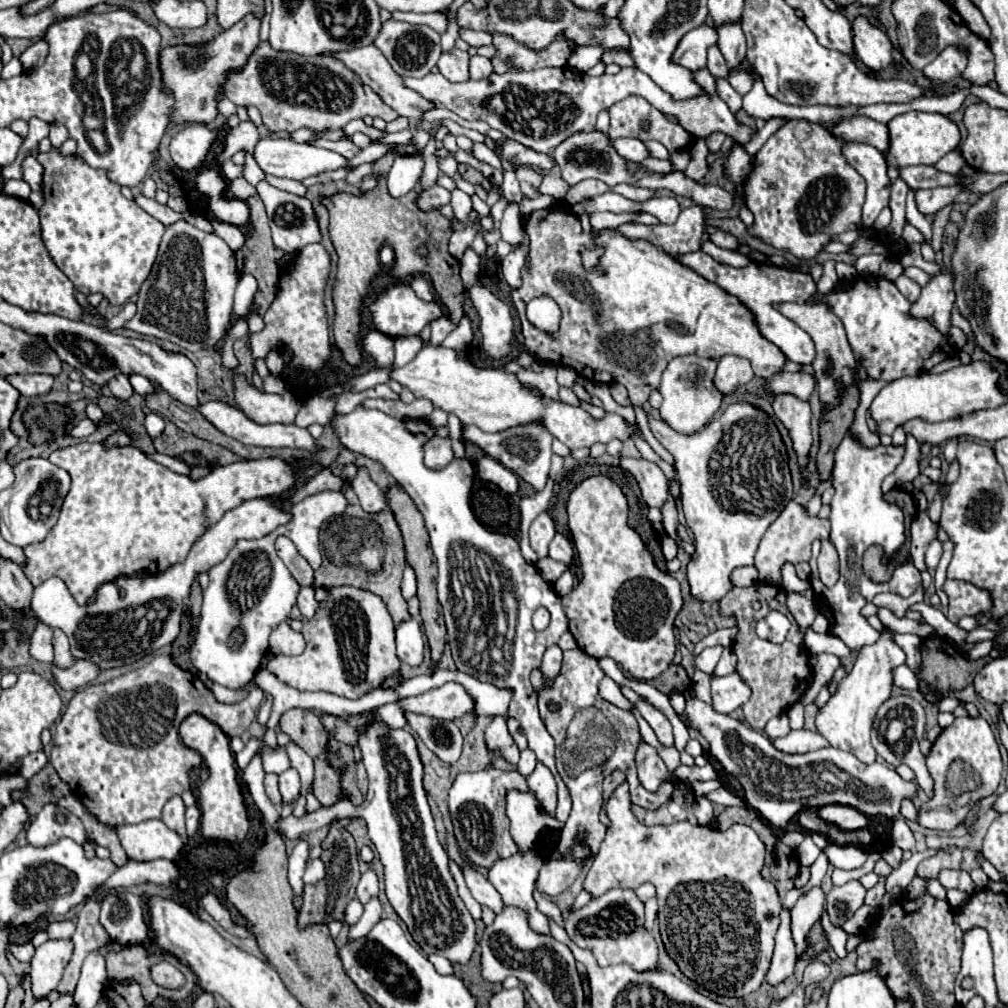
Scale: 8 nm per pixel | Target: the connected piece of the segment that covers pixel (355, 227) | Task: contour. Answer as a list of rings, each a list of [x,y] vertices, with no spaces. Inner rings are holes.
[[[385,179],[369,191],[369,195],[335,195],[325,199],[323,203],[329,209],[331,223],[331,241],[339,255],[337,281],[333,289],[335,301],[335,323],[333,335],[335,343],[343,353],[343,359],[351,367],[361,367],[363,349],[361,349],[361,309],[363,301],[371,289],[373,279],[383,273],[379,263],[379,249],[389,245],[395,251],[395,263],[391,267],[391,277],[405,281],[411,275],[429,275],[435,293],[447,309],[447,319],[451,323],[459,323],[463,317],[463,301],[467,299],[467,291],[463,287],[459,275],[459,261],[447,251],[447,241],[453,233],[453,223],[439,211],[421,211],[415,205],[417,191],[409,191],[405,199],[393,199],[387,193]]]

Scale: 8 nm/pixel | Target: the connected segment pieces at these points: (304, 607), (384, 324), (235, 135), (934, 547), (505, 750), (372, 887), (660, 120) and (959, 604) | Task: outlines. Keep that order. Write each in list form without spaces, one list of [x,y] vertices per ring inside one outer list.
[[[301,587],[299,589],[299,597],[297,597],[297,607],[303,613],[303,619],[311,619],[319,607],[319,603],[315,601],[315,591],[313,587]]]
[[[397,283],[393,287],[389,287],[385,293],[379,293],[377,299],[371,303],[371,315],[373,315],[373,323],[375,327],[389,335],[389,337],[407,337],[407,335],[417,335],[427,323],[439,319],[443,315],[441,307],[433,301],[433,303],[425,303],[421,301],[413,289],[407,283]]]
[[[245,121],[245,123],[241,123],[239,127],[231,129],[231,133],[229,133],[227,139],[225,139],[225,149],[223,149],[223,153],[217,157],[217,161],[219,161],[219,163],[225,163],[227,159],[231,159],[231,157],[233,157],[237,151],[241,151],[241,149],[245,149],[245,151],[249,151],[249,153],[253,155],[257,141],[259,141],[259,131],[257,131],[257,127],[253,125],[253,121]]]
[[[933,541],[933,543],[929,545],[927,553],[925,553],[925,563],[927,563],[927,569],[929,569],[929,571],[933,571],[933,569],[937,567],[941,555],[943,555],[943,547],[941,547],[941,543],[939,543],[939,541]]]
[[[495,717],[489,723],[489,727],[485,729],[485,745],[489,751],[499,753],[511,765],[517,765],[519,749],[507,731],[507,719],[505,717]]]
[[[369,869],[367,873],[361,875],[361,881],[357,885],[357,899],[365,905],[367,901],[371,901],[373,897],[377,897],[379,893],[379,883],[377,883],[377,875],[373,869]]]
[[[629,95],[627,99],[623,101],[617,101],[613,103],[609,109],[609,117],[611,117],[611,127],[609,127],[609,137],[635,137],[639,141],[649,141],[649,139],[655,139],[659,143],[663,143],[667,147],[669,153],[685,147],[687,143],[691,145],[691,135],[681,127],[681,125],[675,125],[671,121],[667,121],[663,117],[663,113],[655,107],[651,107],[643,97],[639,95]]]
[[[947,579],[943,583],[943,591],[949,597],[949,611],[947,619],[957,623],[961,617],[971,615],[977,617],[979,613],[987,613],[993,607],[991,591],[979,589],[967,581],[957,581],[957,579]]]

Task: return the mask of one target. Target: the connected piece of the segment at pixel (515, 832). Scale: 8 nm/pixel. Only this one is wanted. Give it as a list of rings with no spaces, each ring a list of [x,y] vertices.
[[[511,791],[507,795],[507,815],[511,819],[511,835],[521,853],[533,851],[539,843],[543,827],[562,830],[564,823],[551,819],[533,793]]]

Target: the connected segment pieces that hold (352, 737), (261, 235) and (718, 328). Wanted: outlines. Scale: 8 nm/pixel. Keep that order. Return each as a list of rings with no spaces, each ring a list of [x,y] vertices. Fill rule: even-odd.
[[[367,713],[351,715],[349,719],[335,717],[335,715],[323,715],[321,721],[325,723],[325,729],[327,731],[335,731],[335,737],[339,741],[349,743],[349,745],[355,745],[357,743],[357,727],[367,721]]]
[[[255,195],[255,197],[249,197],[247,199],[247,205],[251,209],[251,235],[247,237],[247,243],[241,251],[235,253],[235,259],[237,259],[237,271],[239,273],[251,273],[257,283],[259,283],[259,289],[255,293],[255,303],[259,305],[259,313],[263,315],[265,313],[265,307],[269,307],[269,303],[273,301],[273,295],[277,293],[277,281],[279,281],[279,261],[283,259],[283,251],[277,249],[271,241],[271,231],[269,231],[269,221],[267,221],[267,213],[265,213],[265,207],[261,203],[261,197]]]
[[[555,205],[555,211],[549,211],[549,209],[543,209],[543,211],[535,211],[529,215],[527,219],[527,231],[531,235],[531,241],[533,241],[533,251],[531,251],[531,267],[529,269],[523,269],[523,285],[511,293],[513,297],[513,305],[519,313],[519,319],[521,319],[521,327],[523,327],[523,337],[525,337],[525,347],[529,349],[529,353],[533,353],[539,361],[543,363],[553,363],[553,365],[565,365],[565,367],[571,367],[575,369],[581,377],[589,379],[589,381],[595,381],[595,383],[621,383],[627,387],[629,391],[629,399],[633,405],[643,405],[647,399],[649,399],[649,387],[659,387],[659,381],[661,381],[661,373],[665,371],[667,363],[679,355],[697,355],[697,357],[703,357],[703,359],[719,359],[723,355],[739,355],[739,357],[745,357],[749,359],[751,367],[753,367],[753,373],[761,379],[767,379],[779,371],[783,371],[785,363],[787,363],[787,357],[785,353],[771,341],[767,341],[759,329],[757,329],[757,323],[755,323],[755,315],[733,295],[729,295],[725,289],[721,289],[717,283],[711,283],[707,281],[705,277],[701,277],[699,273],[695,273],[691,267],[685,267],[681,265],[677,259],[673,259],[671,255],[665,255],[665,251],[653,247],[651,243],[629,243],[629,239],[621,239],[621,235],[613,235],[613,229],[605,229],[601,233],[601,239],[597,239],[593,233],[583,233],[581,231],[581,223],[579,219],[569,213],[565,207],[557,207]],[[589,243],[605,243],[605,259],[601,259],[601,271],[593,271],[593,275],[589,275],[589,271],[585,271],[585,267],[581,267],[581,251],[585,251],[585,247],[589,247]],[[535,297],[551,297],[559,309],[561,309],[561,323],[559,323],[559,331],[555,335],[549,335],[541,329],[537,329],[535,325],[529,323],[527,315],[525,315],[525,309],[527,309],[527,303]]]

